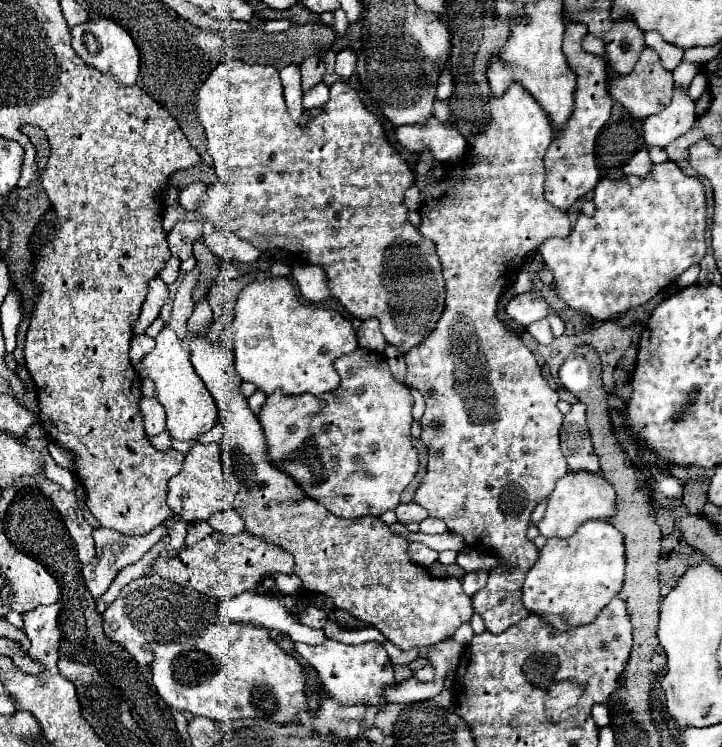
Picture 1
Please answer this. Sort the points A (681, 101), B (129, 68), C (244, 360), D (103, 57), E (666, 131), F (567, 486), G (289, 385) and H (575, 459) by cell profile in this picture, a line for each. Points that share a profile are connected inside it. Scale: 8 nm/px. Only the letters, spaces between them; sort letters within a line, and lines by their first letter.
A E
B D
C G
F
H

